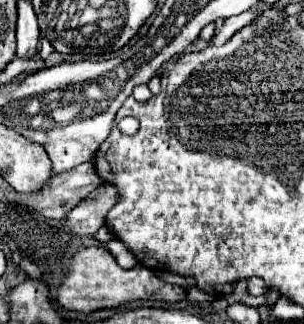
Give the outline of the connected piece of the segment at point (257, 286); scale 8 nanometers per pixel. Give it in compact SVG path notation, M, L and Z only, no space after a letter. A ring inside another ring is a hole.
M248 278L246 280L246 284L248 284L248 294L250 296L262 296L264 292L266 292L266 286L264 286L264 280L262 278Z

